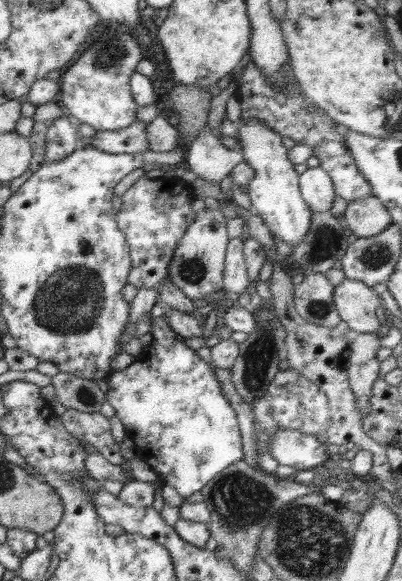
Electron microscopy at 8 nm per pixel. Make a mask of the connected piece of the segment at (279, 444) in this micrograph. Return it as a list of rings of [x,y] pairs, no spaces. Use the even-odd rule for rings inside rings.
[[[276,429],[270,438],[269,452],[279,465],[291,466],[298,471],[315,470],[326,460],[325,447],[316,436],[301,433],[298,429]]]

